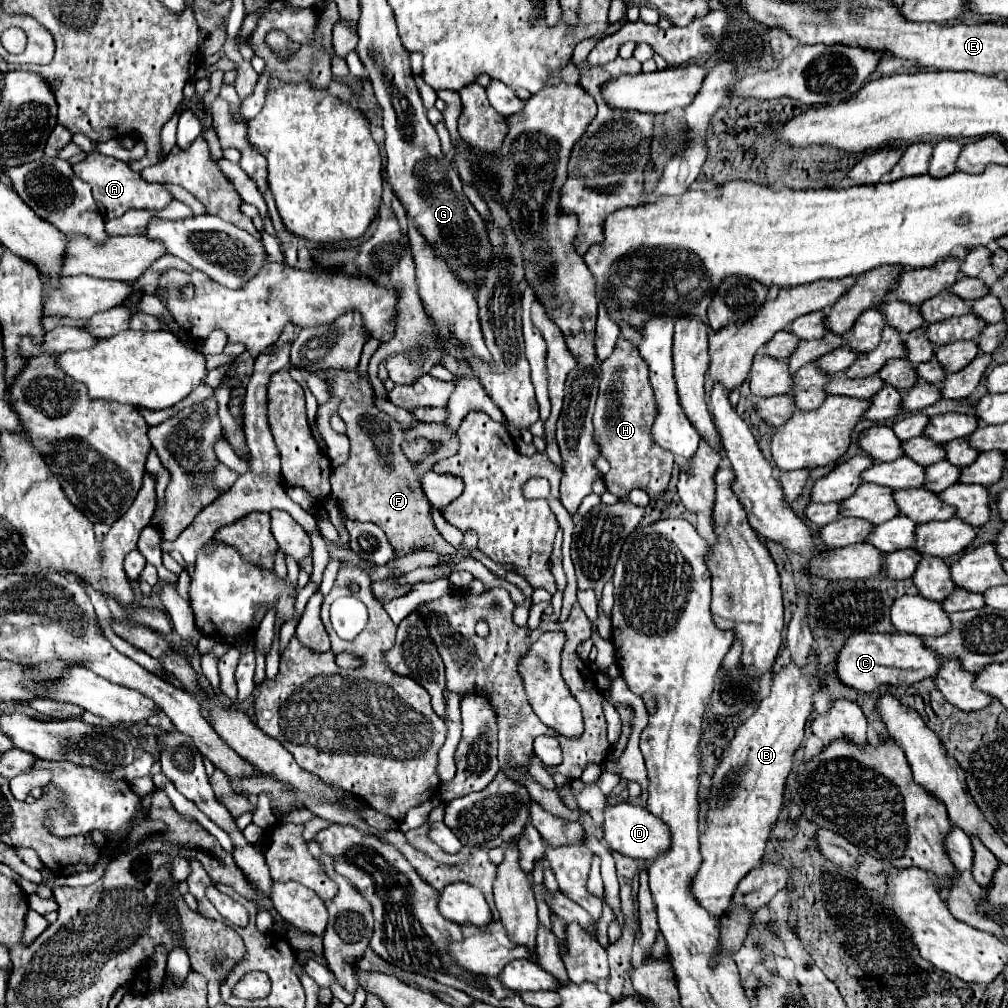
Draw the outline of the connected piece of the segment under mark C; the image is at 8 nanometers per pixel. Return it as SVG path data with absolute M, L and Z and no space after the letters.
M854 633L850 635L836 659L836 677L850 689L860 693L874 693L882 685L912 685L926 677L932 677L938 669L940 659L930 655L926 647L922 647L922 639L916 635L902 633Z

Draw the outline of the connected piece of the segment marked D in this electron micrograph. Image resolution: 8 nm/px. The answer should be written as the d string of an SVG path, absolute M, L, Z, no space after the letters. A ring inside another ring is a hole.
M616 803L616 805L608 805L604 811L604 839L614 851L618 851L626 857L652 861L658 855L668 851L670 829L662 819L654 817L644 807L636 807L630 803Z

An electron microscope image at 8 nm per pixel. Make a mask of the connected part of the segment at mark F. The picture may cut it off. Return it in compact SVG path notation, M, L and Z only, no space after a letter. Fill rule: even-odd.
M330 371L330 375L326 375L326 381L332 385L332 395L340 397L340 401L342 401L338 407L338 415L346 423L348 439L350 439L350 459L344 465L340 465L338 469L334 469L334 473L330 475L332 495L338 499L346 517L356 519L356 521L372 521L378 527L382 527L382 531L388 537L388 543L394 549L394 559L404 557L406 553L410 553L410 549L434 551L442 557L444 563L450 565L452 571L464 569L464 571L472 573L476 579L480 579L484 583L484 591L502 587L510 593L510 597L516 605L522 605L524 593L516 585L512 585L504 579L498 579L480 561L460 555L434 527L432 505L422 489L422 475L426 471L432 471L432 467L438 461L448 459L450 455L457 453L459 440L456 433L450 431L448 427L444 427L442 423L426 423L418 420L414 420L411 427L404 431L398 421L380 413L372 405L372 387L366 377L362 379L358 375L358 371L346 371L346 373ZM412 437L426 437L426 439L434 439L436 442L434 453L428 455L418 465L410 463L400 449L400 443L404 439L412 439Z

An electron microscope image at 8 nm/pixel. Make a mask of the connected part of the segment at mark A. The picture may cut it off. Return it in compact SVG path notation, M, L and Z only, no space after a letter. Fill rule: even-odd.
M92 153L88 155L86 161L76 163L72 169L76 177L80 177L92 187L94 201L106 221L112 217L122 217L128 209L164 209L174 199L166 187L156 183L146 183L140 177L140 173L132 173L124 161L116 161L114 157Z

